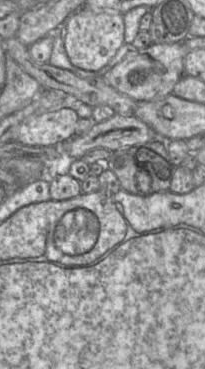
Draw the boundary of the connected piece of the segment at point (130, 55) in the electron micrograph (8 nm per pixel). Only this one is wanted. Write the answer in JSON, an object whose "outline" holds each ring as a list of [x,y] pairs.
{"outline":[[[184,43],[154,44],[143,50],[130,49],[124,59],[103,77],[107,84],[136,102],[150,101],[172,94],[175,84],[184,75]]]}

